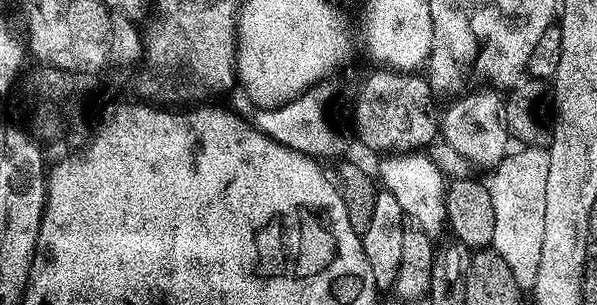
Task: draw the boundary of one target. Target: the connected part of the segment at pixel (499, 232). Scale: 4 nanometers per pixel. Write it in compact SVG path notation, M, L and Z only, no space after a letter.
M524 146L508 153L491 171L492 180L488 182L496 219L492 247L505 259L522 288L531 287L541 262L548 174L547 151L540 146Z

